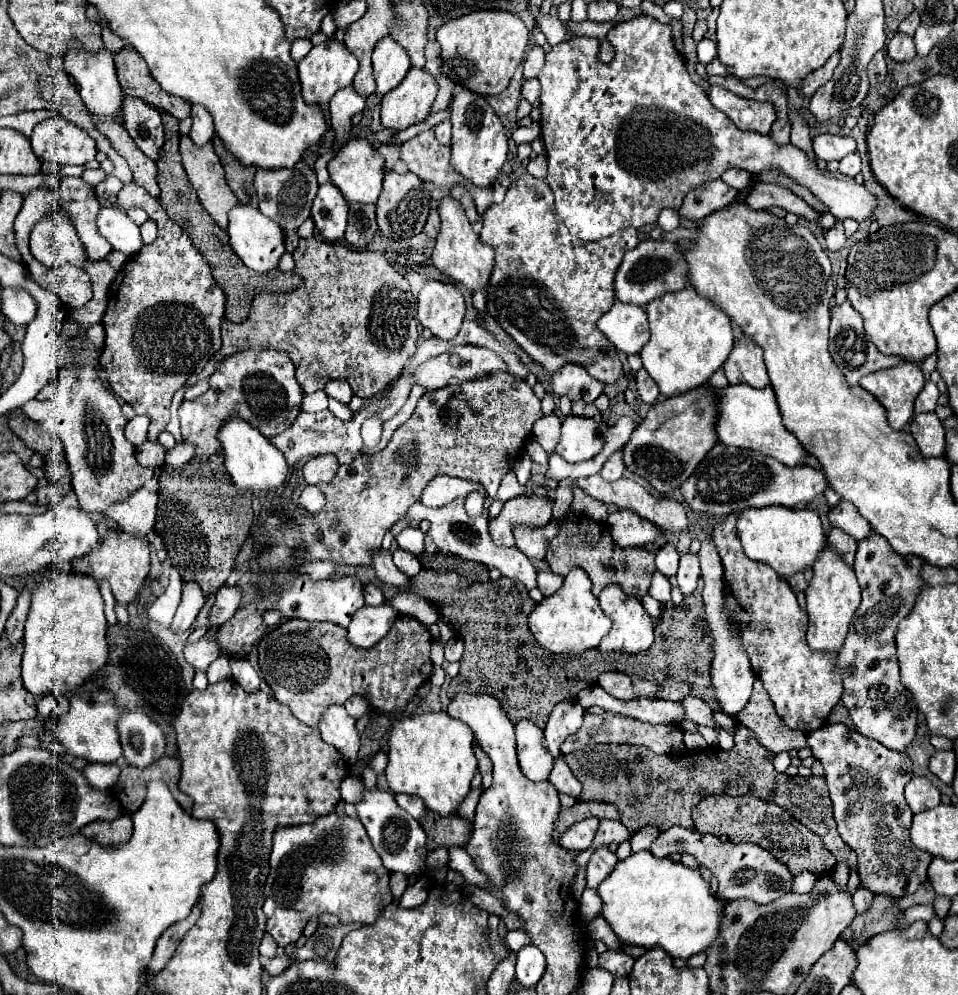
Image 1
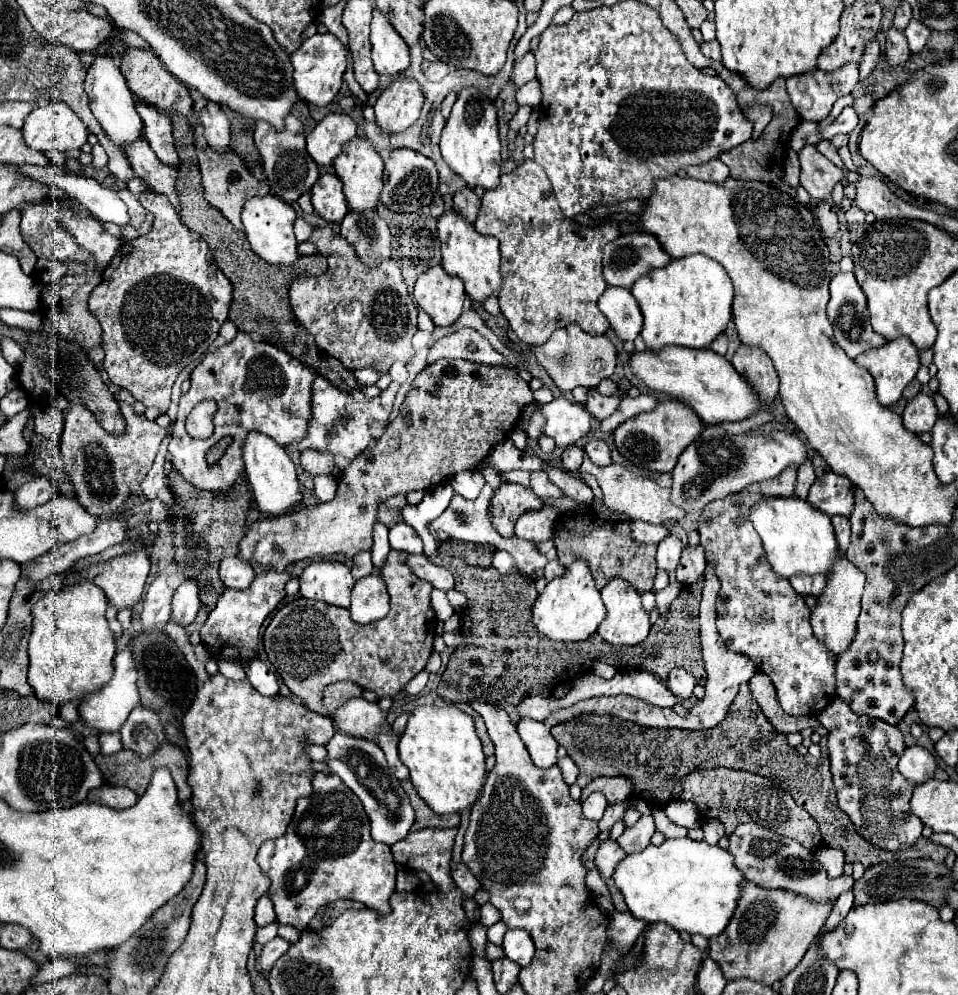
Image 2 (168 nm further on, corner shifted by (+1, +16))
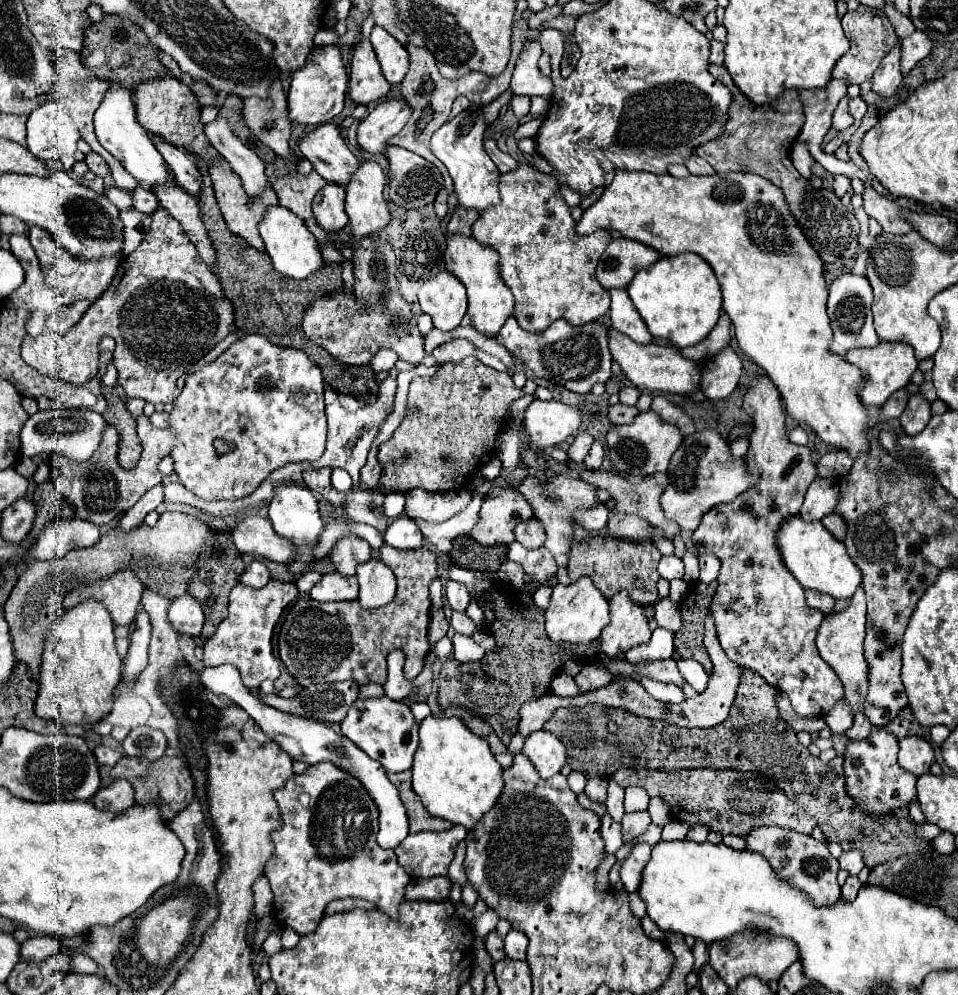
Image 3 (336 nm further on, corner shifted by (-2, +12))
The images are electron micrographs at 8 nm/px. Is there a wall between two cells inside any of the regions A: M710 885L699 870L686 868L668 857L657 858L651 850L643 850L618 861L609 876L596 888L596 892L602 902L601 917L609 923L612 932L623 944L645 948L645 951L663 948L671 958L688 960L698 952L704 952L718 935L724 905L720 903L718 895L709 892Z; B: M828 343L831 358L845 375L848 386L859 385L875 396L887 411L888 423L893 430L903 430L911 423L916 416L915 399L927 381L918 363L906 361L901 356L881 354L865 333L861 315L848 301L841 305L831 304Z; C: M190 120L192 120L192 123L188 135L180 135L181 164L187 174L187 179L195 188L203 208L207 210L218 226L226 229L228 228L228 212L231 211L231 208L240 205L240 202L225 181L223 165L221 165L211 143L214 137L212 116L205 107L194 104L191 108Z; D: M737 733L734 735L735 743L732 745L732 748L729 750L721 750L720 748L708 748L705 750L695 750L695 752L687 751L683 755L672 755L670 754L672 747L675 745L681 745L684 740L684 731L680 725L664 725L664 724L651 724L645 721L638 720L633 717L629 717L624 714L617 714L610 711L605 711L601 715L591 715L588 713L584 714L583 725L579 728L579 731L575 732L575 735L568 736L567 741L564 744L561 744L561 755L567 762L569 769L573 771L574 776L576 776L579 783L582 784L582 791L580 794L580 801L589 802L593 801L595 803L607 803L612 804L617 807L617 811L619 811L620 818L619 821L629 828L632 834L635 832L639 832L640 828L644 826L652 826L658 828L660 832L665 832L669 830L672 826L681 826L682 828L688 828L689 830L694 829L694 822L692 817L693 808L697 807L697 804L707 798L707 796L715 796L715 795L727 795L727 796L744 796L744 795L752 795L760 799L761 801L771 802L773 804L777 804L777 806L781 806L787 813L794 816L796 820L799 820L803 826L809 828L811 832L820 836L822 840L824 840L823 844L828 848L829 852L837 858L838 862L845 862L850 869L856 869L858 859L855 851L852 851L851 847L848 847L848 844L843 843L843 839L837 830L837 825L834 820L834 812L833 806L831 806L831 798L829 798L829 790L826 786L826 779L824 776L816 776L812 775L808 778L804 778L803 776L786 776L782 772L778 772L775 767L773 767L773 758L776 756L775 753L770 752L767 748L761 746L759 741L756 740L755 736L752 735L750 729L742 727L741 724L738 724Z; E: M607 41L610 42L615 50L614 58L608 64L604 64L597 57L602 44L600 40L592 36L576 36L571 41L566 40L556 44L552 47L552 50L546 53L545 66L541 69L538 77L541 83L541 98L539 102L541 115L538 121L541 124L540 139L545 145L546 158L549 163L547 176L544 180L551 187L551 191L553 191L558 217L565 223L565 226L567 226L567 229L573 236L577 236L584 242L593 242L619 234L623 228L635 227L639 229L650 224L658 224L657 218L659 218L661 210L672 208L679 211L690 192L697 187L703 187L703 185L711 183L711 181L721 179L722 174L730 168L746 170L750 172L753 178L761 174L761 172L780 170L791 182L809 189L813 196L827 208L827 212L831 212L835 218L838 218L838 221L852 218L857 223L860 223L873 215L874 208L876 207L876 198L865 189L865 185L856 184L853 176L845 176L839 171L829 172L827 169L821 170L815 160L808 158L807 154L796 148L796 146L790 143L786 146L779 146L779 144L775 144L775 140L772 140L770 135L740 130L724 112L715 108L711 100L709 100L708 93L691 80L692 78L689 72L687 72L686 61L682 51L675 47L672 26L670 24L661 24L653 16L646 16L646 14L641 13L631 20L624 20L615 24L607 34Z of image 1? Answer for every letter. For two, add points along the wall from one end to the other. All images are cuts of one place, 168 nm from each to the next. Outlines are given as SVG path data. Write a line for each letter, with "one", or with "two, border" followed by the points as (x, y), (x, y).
A: one
B: two, border (905, 361), (892, 367), (873, 371), (865, 375), (858, 382), (859, 384)
C: two, border (188, 135), (190, 140), (197, 145), (210, 142)
D: two, border (669, 754), (655, 753), (642, 745), (596, 743), (587, 744), (582, 748), (563, 755)
E: one

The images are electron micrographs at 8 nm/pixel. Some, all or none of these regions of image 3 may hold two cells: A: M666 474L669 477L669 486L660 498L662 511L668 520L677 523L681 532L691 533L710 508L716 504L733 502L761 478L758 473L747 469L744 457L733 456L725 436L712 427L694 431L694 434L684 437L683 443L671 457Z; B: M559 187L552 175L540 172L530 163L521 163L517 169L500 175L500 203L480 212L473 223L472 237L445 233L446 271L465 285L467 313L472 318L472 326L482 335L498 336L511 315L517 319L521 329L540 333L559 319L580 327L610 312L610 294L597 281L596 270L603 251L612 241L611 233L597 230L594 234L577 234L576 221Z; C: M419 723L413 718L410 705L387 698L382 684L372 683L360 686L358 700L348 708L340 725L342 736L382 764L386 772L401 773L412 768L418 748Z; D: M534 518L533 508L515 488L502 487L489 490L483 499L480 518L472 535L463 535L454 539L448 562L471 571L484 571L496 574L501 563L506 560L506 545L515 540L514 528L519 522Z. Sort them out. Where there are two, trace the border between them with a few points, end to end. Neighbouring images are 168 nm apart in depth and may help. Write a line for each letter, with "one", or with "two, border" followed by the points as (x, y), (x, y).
A: one
B: two, border (471, 237), (491, 246), (497, 252), (500, 277), (513, 296), (512, 315)
C: two, border (384, 695), (371, 697), (359, 698)
D: two, border (471, 537), (484, 545), (496, 543), (503, 543), (505, 545)

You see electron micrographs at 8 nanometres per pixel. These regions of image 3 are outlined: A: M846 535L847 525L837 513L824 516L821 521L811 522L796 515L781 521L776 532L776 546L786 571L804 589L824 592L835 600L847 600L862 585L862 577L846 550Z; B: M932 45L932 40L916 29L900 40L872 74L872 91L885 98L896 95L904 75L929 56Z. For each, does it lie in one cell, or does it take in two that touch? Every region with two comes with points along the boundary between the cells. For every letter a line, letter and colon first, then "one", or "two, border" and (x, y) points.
A: two, border (819, 521), (830, 531), (843, 542)
B: two, border (900, 43), (900, 68), (903, 75)

